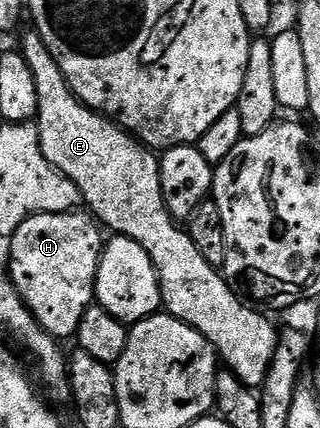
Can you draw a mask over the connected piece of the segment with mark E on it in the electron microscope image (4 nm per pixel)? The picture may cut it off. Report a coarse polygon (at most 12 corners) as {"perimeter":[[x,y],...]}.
{"perimeter":[[36,32],[42,154],[148,252],[165,313],[251,388],[278,343],[168,212],[159,159],[71,92]]}

